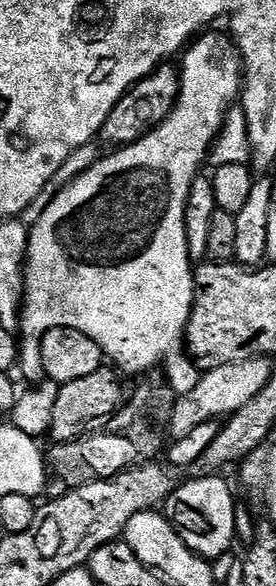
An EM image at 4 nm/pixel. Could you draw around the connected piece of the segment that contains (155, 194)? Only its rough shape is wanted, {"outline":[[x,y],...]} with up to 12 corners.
{"outline":[[226,33],[179,98],[30,227],[21,346],[73,328],[176,395],[189,192],[243,84]]}

